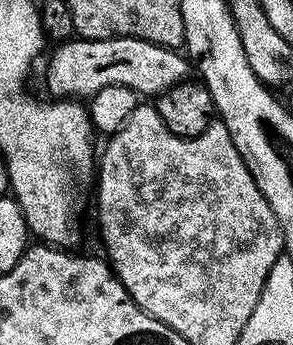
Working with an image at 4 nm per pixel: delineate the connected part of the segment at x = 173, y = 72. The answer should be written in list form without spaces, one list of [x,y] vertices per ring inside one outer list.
[[[132,36],[104,40],[72,38],[62,41],[56,48],[59,49],[47,64],[47,88],[51,91],[48,93],[55,98],[90,98],[97,94],[97,90],[105,90],[105,86],[129,86],[140,97],[155,98],[159,93],[184,83],[190,77],[187,75],[193,72],[182,51]]]

